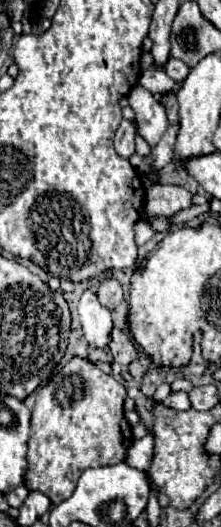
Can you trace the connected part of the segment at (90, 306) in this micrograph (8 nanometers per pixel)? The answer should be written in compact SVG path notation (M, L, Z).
M85 290L79 300L79 318L83 326L83 334L91 346L105 348L109 342L109 334L113 328L111 312L105 308L93 290Z

